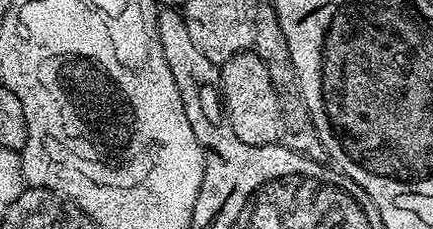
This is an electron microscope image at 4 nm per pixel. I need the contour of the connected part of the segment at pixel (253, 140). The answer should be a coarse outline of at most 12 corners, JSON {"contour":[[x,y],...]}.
{"contour":[[255,52],[219,66],[219,93],[245,144],[279,142],[270,68]]}

